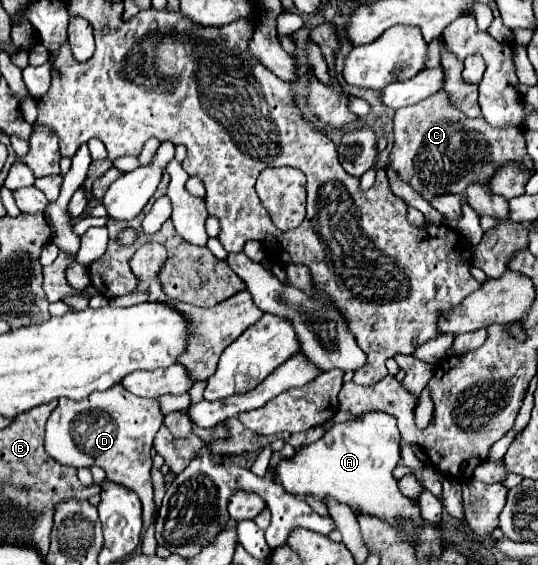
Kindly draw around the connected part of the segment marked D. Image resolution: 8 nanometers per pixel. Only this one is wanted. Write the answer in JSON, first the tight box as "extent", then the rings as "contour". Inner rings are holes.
{"extent":[45,385,163,533],"contour":[[[113,385],[109,391],[103,393],[93,393],[87,399],[81,401],[69,401],[69,399],[59,399],[59,405],[53,409],[49,421],[47,421],[47,431],[45,431],[45,451],[57,459],[63,465],[71,467],[91,467],[97,465],[107,473],[107,479],[121,483],[135,491],[143,503],[143,533],[147,531],[153,513],[155,513],[155,503],[153,503],[153,487],[151,487],[151,447],[153,447],[153,437],[159,431],[163,421],[163,415],[159,411],[157,399],[143,399],[137,397],[125,387]]]}

